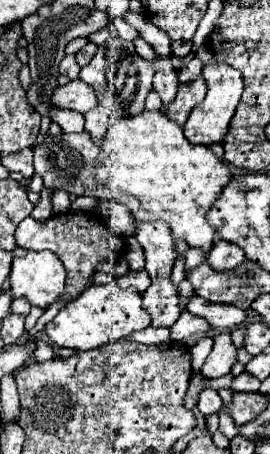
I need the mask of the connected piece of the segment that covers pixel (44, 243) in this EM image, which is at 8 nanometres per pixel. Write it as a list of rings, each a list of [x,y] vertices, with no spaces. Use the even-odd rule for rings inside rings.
[[[60,213],[60,215],[52,215],[46,221],[26,217],[16,229],[16,243],[18,247],[34,249],[34,251],[48,249],[60,257],[68,273],[64,293],[58,299],[58,303],[64,305],[74,301],[82,291],[90,287],[92,273],[102,261],[112,257],[114,251],[124,251],[124,239],[114,235],[110,227],[102,219],[96,219],[92,213]]]

